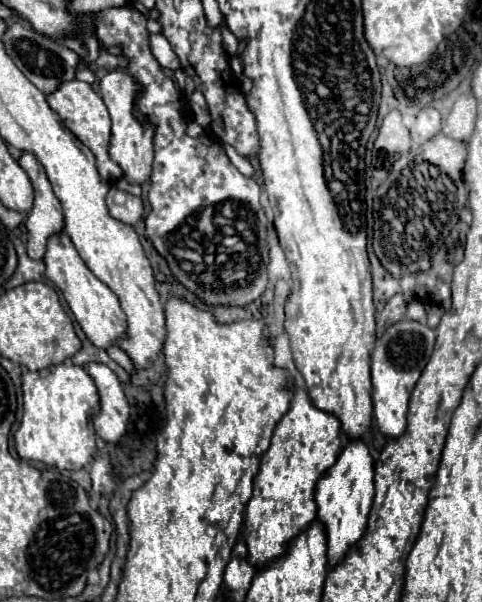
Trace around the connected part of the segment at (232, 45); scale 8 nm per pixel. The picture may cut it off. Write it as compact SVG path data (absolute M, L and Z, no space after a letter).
M222 27L222 39L224 39L224 47L226 47L226 51L228 51L230 55L236 55L236 53L238 53L238 39L236 39L236 35Z

